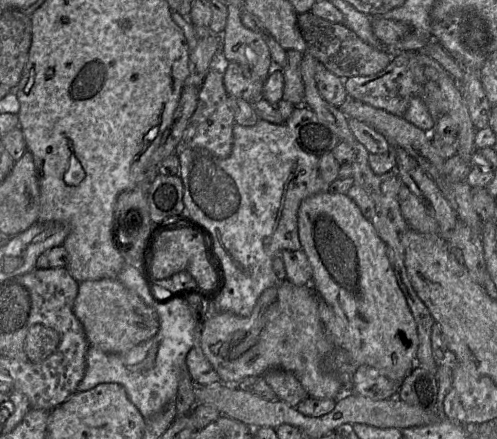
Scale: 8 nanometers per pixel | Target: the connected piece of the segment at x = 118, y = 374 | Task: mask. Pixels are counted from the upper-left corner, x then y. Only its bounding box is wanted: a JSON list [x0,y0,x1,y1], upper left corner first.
[76,265,197,420]

